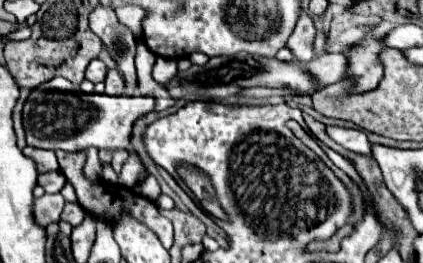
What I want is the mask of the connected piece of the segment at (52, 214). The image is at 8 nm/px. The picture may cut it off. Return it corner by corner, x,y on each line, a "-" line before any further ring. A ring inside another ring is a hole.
42,195
40,199
34,201
32,205
32,213
34,213
34,221
40,227
48,227
50,223
58,223
60,221
60,213
64,209
64,197
62,195

